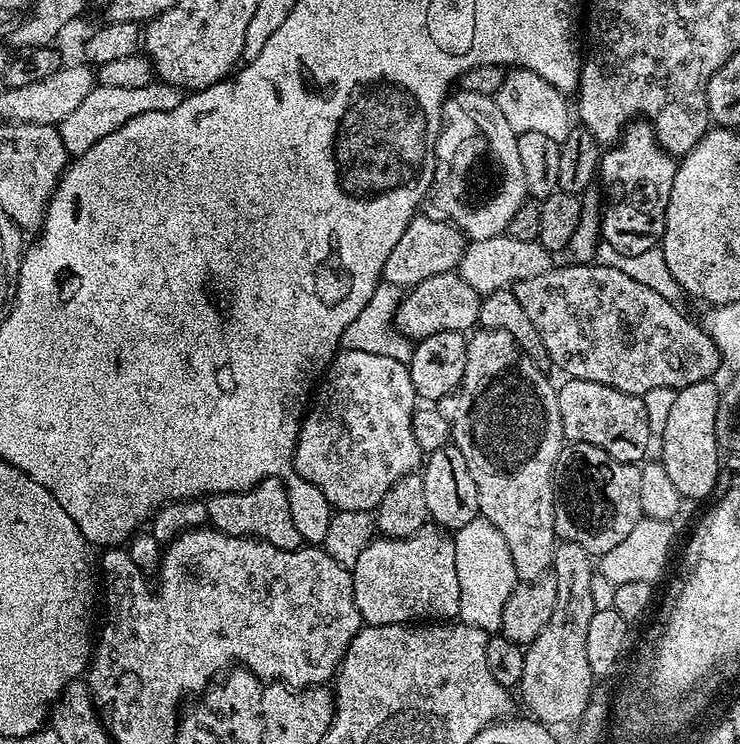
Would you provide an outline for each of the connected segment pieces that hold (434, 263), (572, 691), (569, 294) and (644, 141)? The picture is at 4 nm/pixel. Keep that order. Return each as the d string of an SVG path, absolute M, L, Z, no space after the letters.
M417 214L407 224L405 233L386 258L383 281L401 288L411 288L435 274L455 271L460 265L467 245L467 237L459 228L446 222L432 220L425 214Z
M566 540L554 553L551 571L557 581L576 580L576 592L558 592L556 608L550 615L550 620L532 639L532 643L524 648L524 665L518 685L518 696L520 692L525 706L532 711L529 713L541 724L572 726L577 723L586 708L594 685L590 661L586 658L586 630L598 607L596 596L592 593L594 558L585 548L578 546L578 542Z
M567 262L561 266L554 266L546 270L546 274L538 274L534 278L522 278L518 283L511 285L514 298L518 298L522 311L530 317L530 323L534 325L534 330L538 330L538 338L542 338L542 346L546 346L546 354L549 361L554 365L557 364L565 373L565 377L574 380L585 380L586 382L602 382L602 386L610 386L614 390L622 390L631 396L644 397L646 393L655 388L675 388L677 390L686 386L694 386L703 380L712 380L715 372L722 368L720 351L718 346L706 334L706 330L699 323L696 324L688 316L683 316L679 312L677 305L662 297L656 290L634 281L627 274L622 274L621 270L616 270L608 265L599 262L590 264L578 264Z
M637 118L620 133L620 139L601 155L598 169L598 184L601 184L599 187L602 189L600 231L604 242L622 255L638 256L663 241L666 206L674 186L676 165L677 161L660 145L656 132L647 120Z

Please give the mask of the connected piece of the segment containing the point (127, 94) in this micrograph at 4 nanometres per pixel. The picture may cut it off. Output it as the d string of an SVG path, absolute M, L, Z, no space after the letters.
M153 82L141 89L119 89L118 86L95 85L90 94L82 100L81 106L68 114L58 125L60 137L69 155L75 158L90 150L90 147L106 134L113 133L119 126L125 125L131 118L138 117L139 114L153 113L156 110L174 109L180 104L181 99L182 94L179 89L163 82Z

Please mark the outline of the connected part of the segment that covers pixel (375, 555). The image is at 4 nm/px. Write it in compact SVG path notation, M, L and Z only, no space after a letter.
M429 522L418 534L405 540L374 538L366 550L350 566L354 602L365 625L412 624L413 622L452 622L460 614L458 566L454 566L456 541L445 529Z

